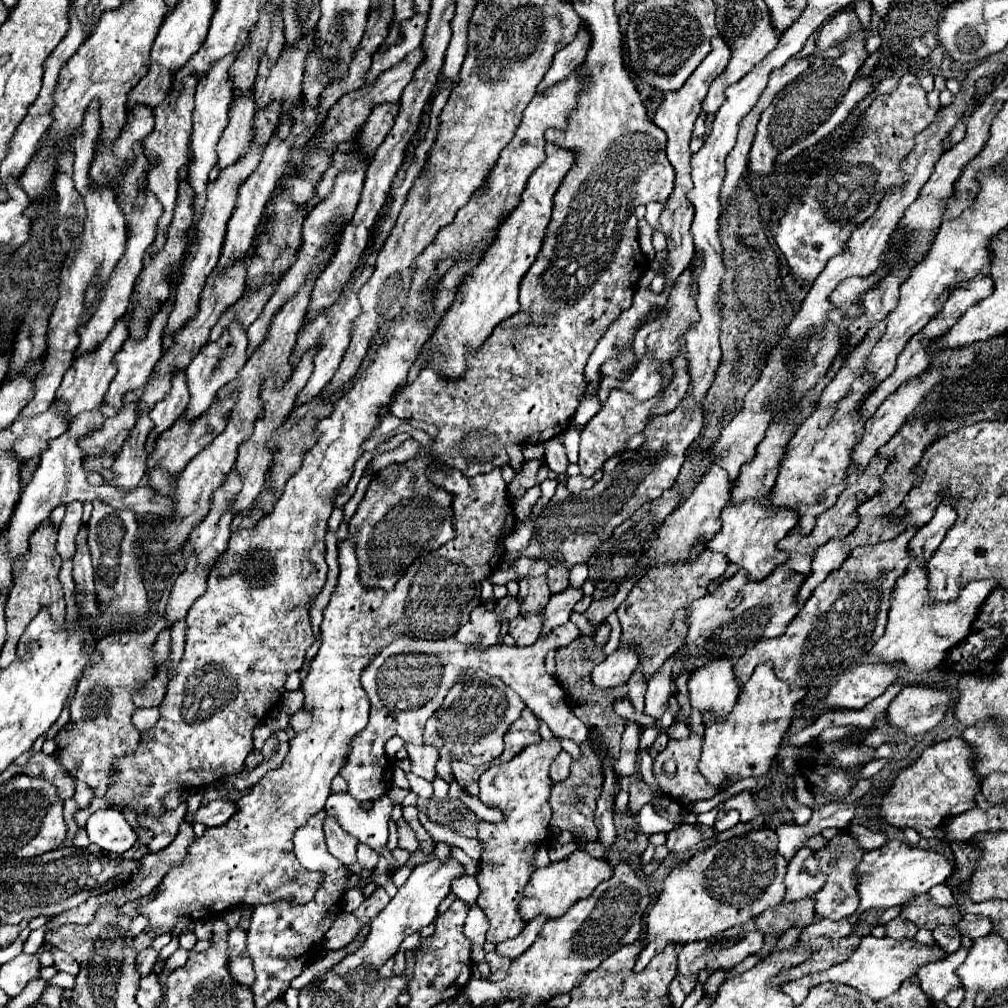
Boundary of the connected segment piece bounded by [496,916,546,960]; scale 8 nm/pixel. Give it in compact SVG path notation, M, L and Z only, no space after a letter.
M544 916L534 918L530 924L526 924L526 928L514 940L506 940L506 942L498 944L496 946L496 952L502 954L502 956L506 956L506 958L510 958L510 960L522 956L534 944L534 940L538 938L538 934L544 928L544 924L546 924L546 918Z

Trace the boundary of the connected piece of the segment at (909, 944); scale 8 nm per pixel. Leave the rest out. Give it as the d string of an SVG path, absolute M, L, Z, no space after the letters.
M864 936L860 940L860 946L854 950L854 954L848 960L844 960L842 964L834 964L832 968L828 968L828 970L824 970L820 974L808 974L808 976L802 976L800 980L786 982L782 986L782 990L786 994L790 994L794 1004L802 1004L806 1000L808 990L812 986L818 986L822 982L840 982L840 984L848 984L848 986L868 994L874 1000L882 1000L882 998L890 996L892 992L896 992L906 978L916 976L916 972L922 966L926 966L930 962L944 960L944 958L946 958L946 952L938 944L926 946L926 944L916 942L914 938L910 938L910 940L894 940L894 938L888 938L888 936L884 936L884 938Z

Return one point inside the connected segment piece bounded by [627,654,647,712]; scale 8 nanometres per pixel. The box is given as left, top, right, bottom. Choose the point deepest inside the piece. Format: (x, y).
(637, 685)

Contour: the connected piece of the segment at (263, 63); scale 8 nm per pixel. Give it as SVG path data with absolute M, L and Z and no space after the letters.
M308 34L306 38L298 40L294 50L282 50L280 58L276 60L274 66L270 66L266 56L262 56L262 60L260 60L260 68L258 68L258 76L256 76L256 84L254 84L254 96L258 96L256 108L266 108L266 104L270 104L274 100L282 100L280 120L274 130L274 136L280 136L282 140L288 138L288 134L290 134L290 124L292 124L290 110L302 98L302 76L304 76L304 66L306 66L306 54L310 52L312 40L314 40L314 34Z

